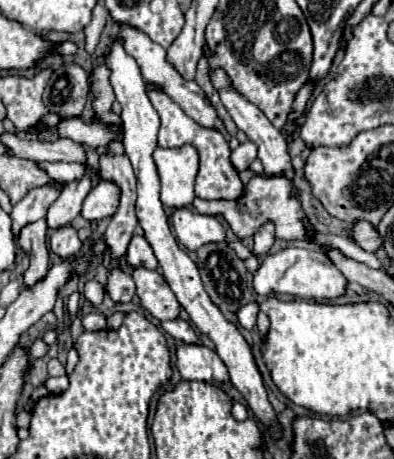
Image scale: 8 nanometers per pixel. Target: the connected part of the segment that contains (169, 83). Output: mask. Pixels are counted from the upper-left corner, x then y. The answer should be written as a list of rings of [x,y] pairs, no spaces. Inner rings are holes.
[[[120,24],[120,32],[118,32],[118,40],[122,42],[124,50],[138,62],[140,70],[142,70],[142,76],[146,82],[154,82],[154,84],[160,84],[164,88],[164,92],[192,118],[196,120],[200,126],[204,128],[212,128],[212,130],[224,130],[224,122],[222,118],[218,116],[216,108],[210,104],[208,96],[204,94],[204,90],[196,84],[196,82],[188,82],[184,80],[168,62],[166,62],[166,50],[152,42],[150,36],[144,36],[144,32],[140,32],[138,28],[128,28],[128,24]]]

